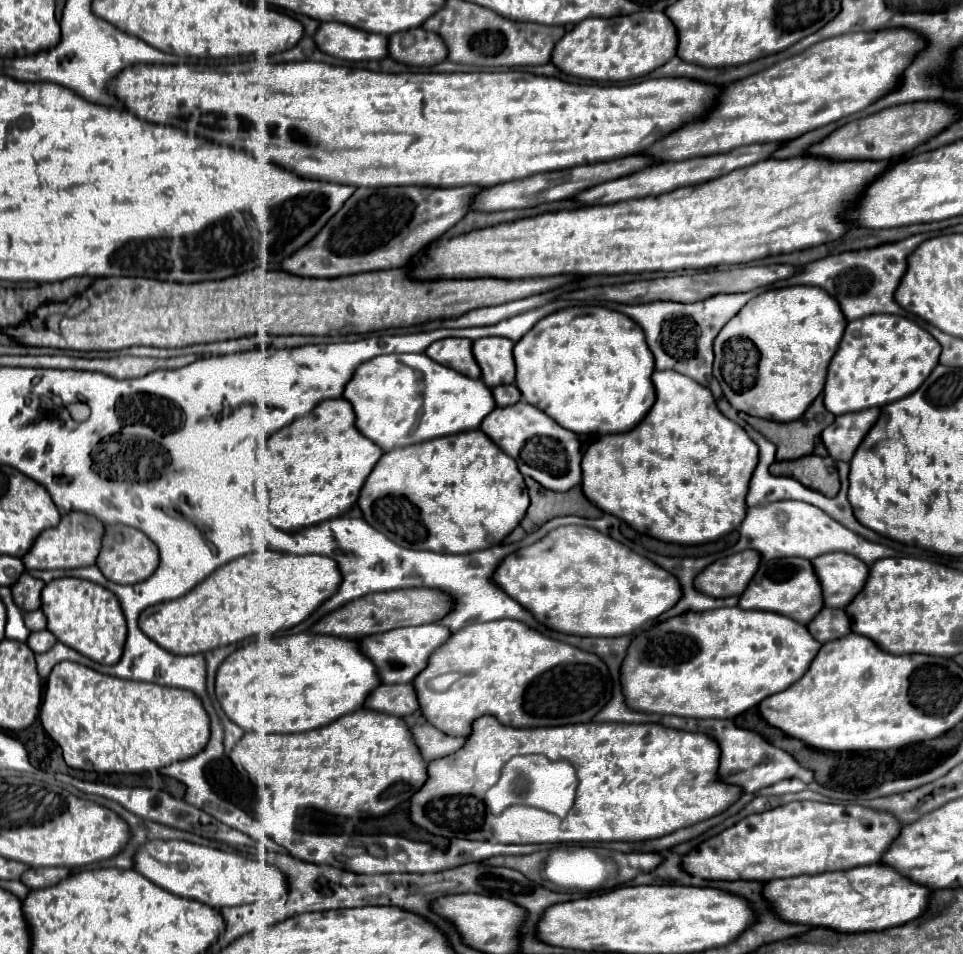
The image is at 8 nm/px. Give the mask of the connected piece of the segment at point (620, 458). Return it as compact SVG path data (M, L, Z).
M674 370L654 372L656 404L632 430L606 434L594 442L582 458L582 490L600 510L628 522L634 530L674 544L706 544L738 530L746 514L746 494L754 468L758 466L758 446L736 422L728 420L716 406L708 388Z

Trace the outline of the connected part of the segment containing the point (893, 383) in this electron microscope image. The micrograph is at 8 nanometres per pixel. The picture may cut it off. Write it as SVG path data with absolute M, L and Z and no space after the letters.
M872 314L872 316L864 316L856 322L848 322L840 348L834 354L830 368L828 368L828 380L826 380L826 388L824 388L824 406L834 416L838 416L838 414L852 412L852 410L866 410L866 408L886 406L890 402L896 402L896 400L916 392L922 386L922 382L930 376L930 372L938 364L940 350L942 348L932 334L928 334L914 320L908 320L904 316Z

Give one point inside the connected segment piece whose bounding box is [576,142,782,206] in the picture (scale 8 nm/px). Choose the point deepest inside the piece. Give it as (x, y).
(657, 180)

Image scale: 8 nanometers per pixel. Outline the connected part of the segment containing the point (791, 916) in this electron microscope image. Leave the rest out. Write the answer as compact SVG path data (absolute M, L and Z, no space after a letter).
M876 862L850 870L772 880L764 886L764 896L772 902L780 918L788 922L804 922L810 926L852 932L884 930L888 926L902 926L920 918L930 906L928 898L932 896L932 890L916 884L898 870L892 870L892 866Z

